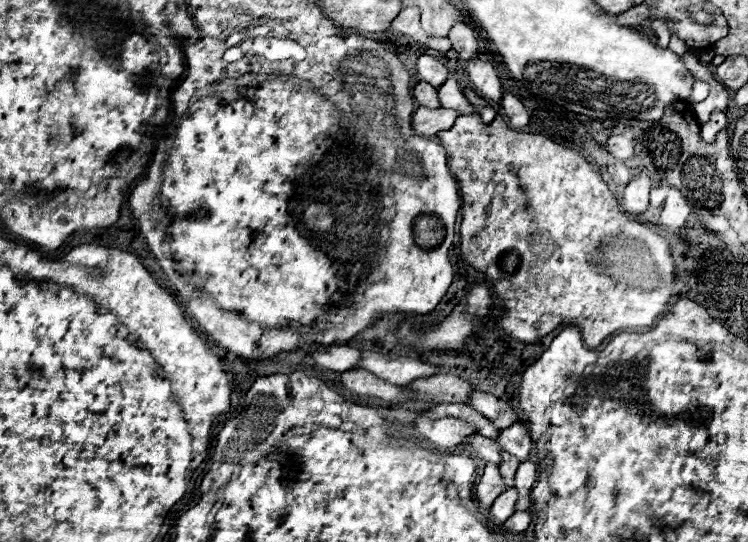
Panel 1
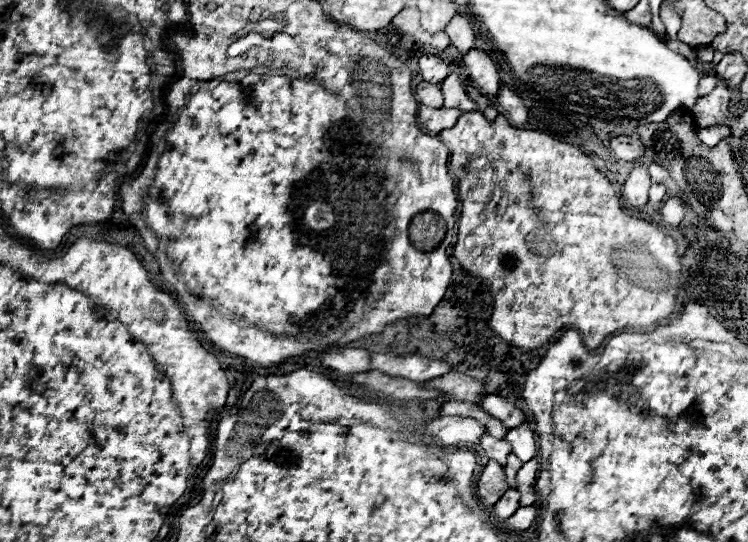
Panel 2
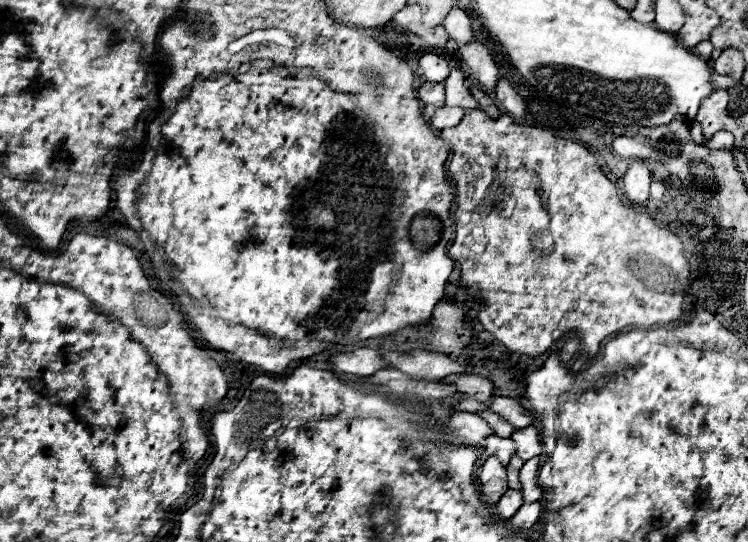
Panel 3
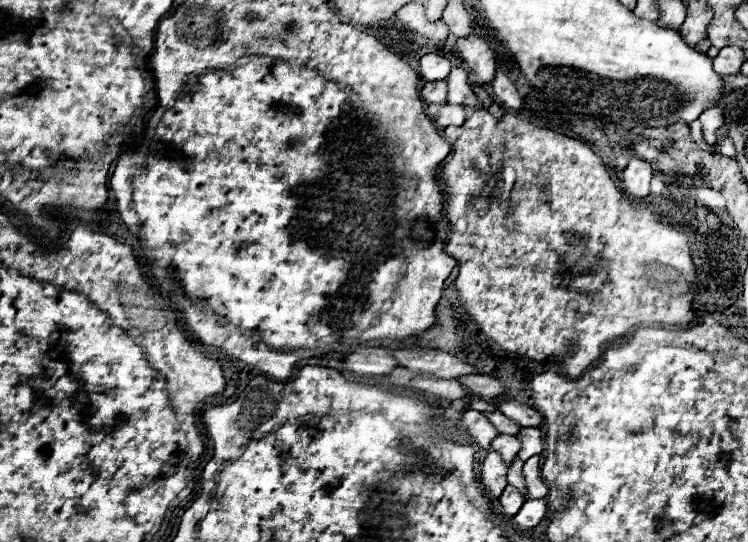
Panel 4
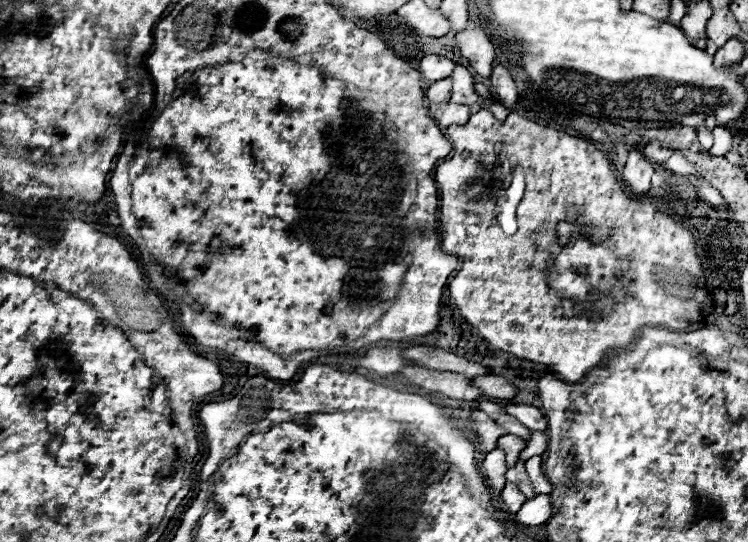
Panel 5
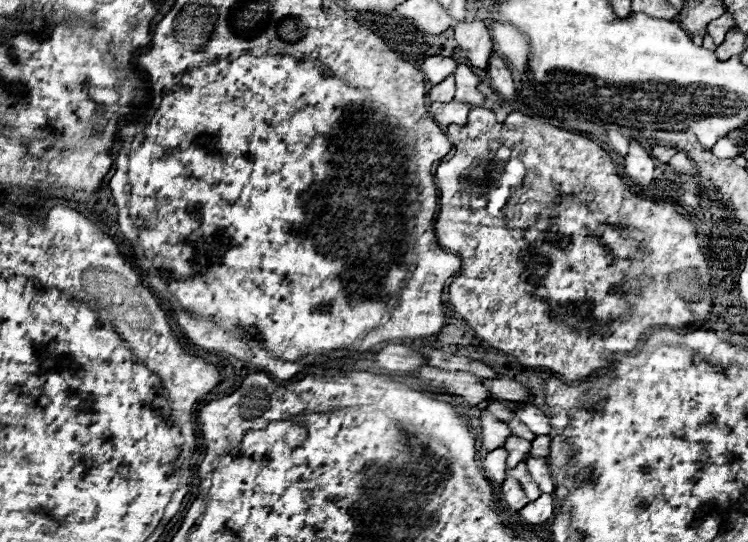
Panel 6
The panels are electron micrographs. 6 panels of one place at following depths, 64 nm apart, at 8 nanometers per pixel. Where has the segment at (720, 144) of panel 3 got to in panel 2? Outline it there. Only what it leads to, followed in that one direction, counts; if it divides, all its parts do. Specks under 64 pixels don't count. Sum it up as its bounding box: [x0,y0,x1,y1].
[698,124,730,146]

